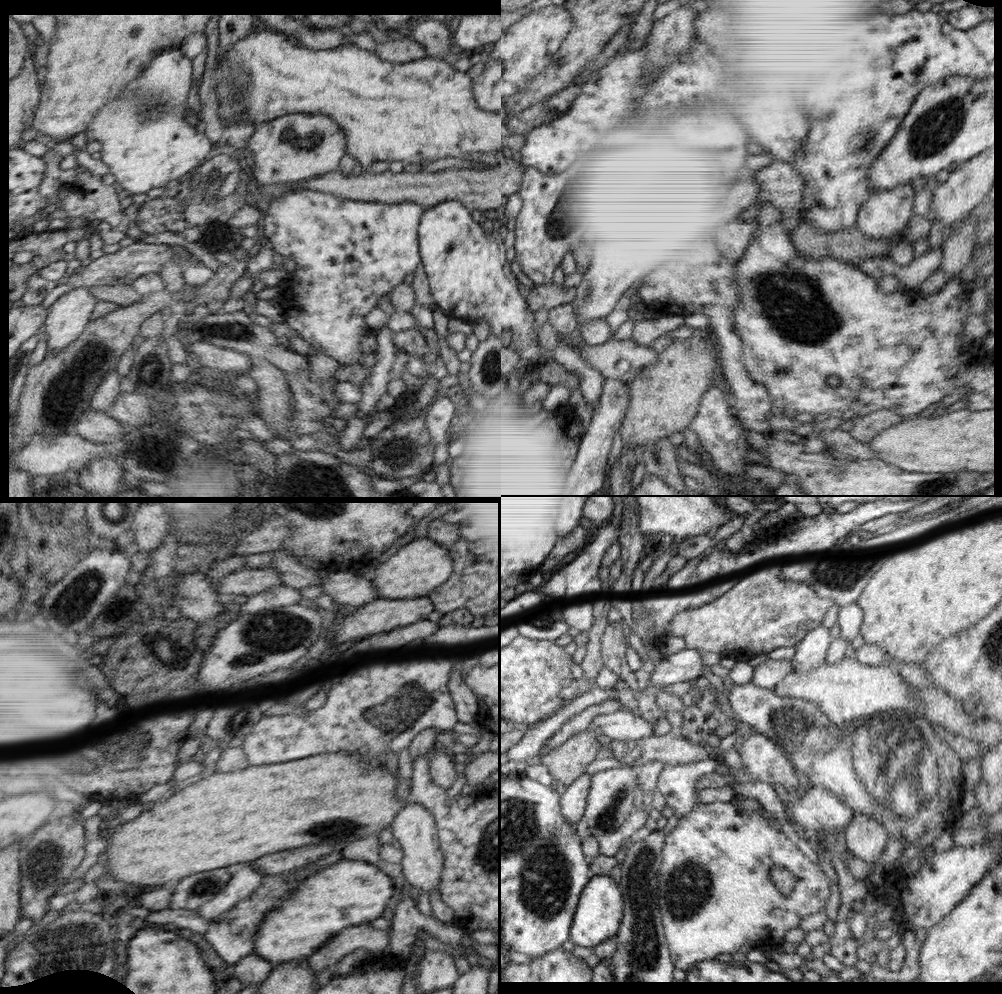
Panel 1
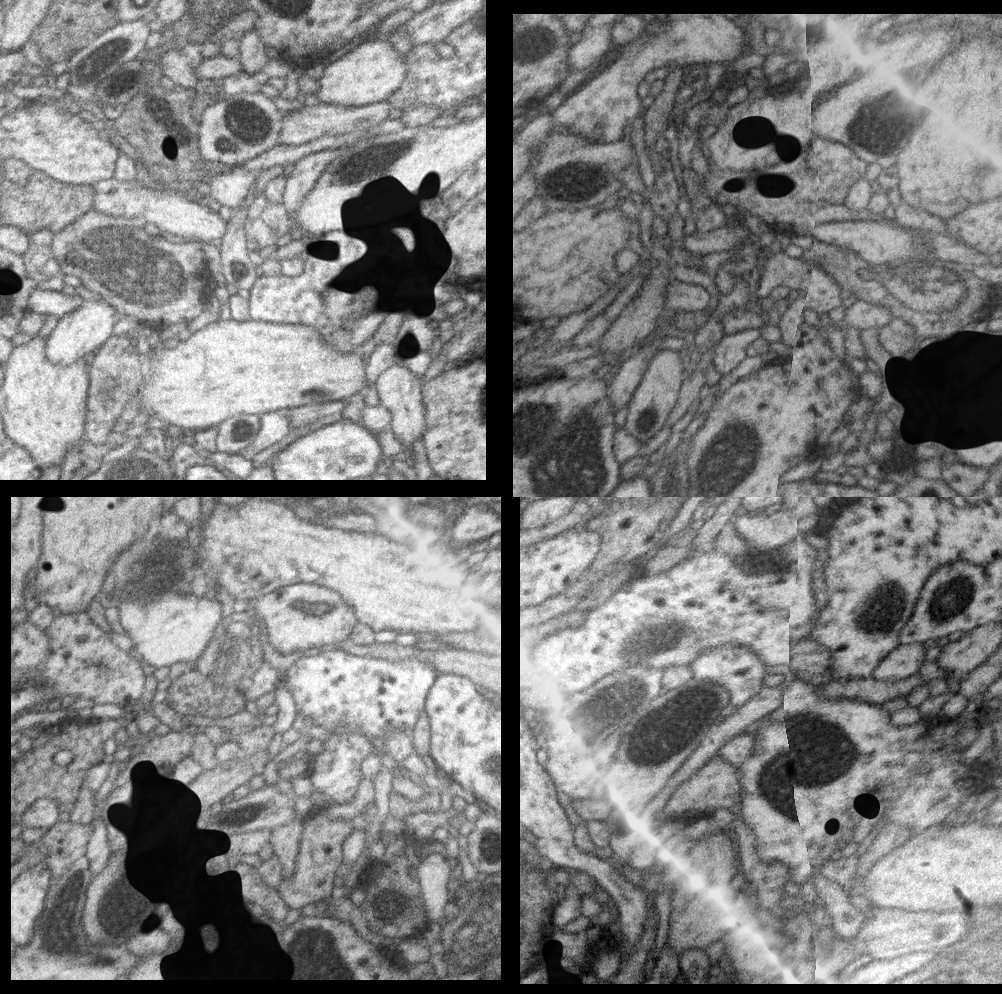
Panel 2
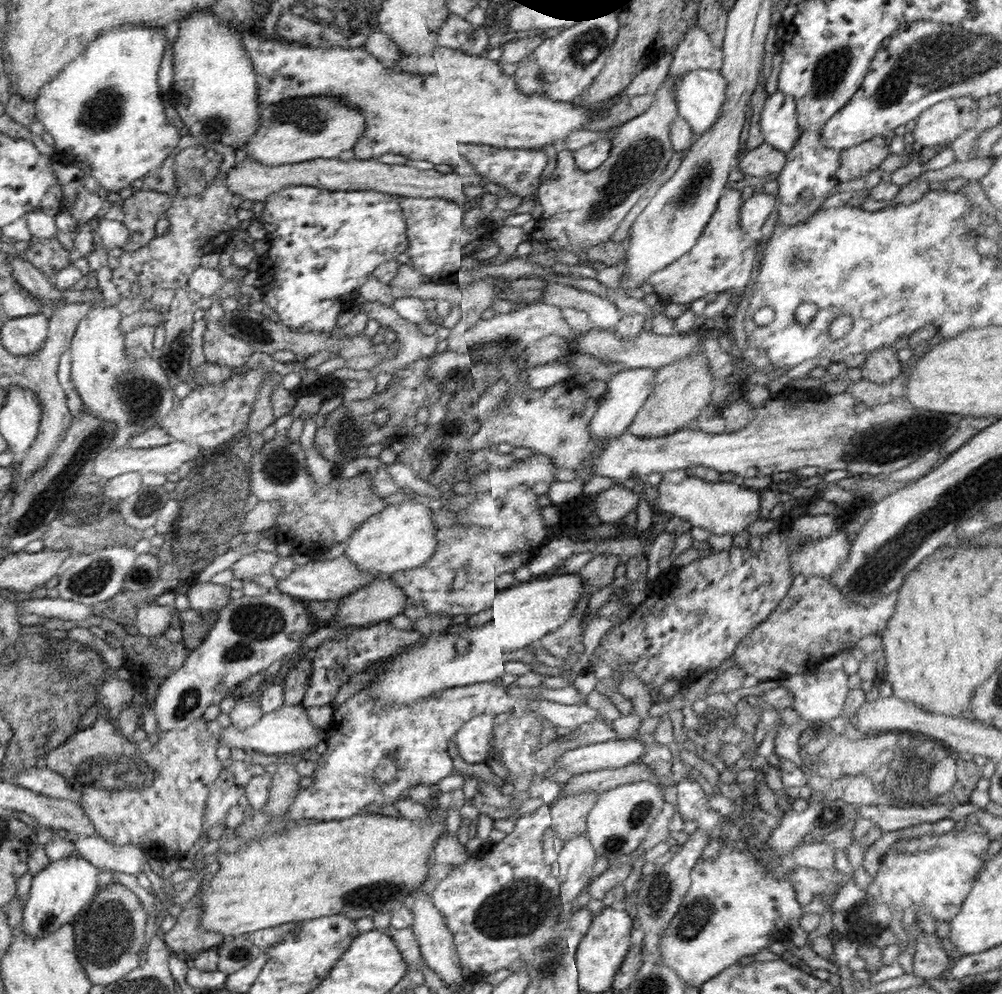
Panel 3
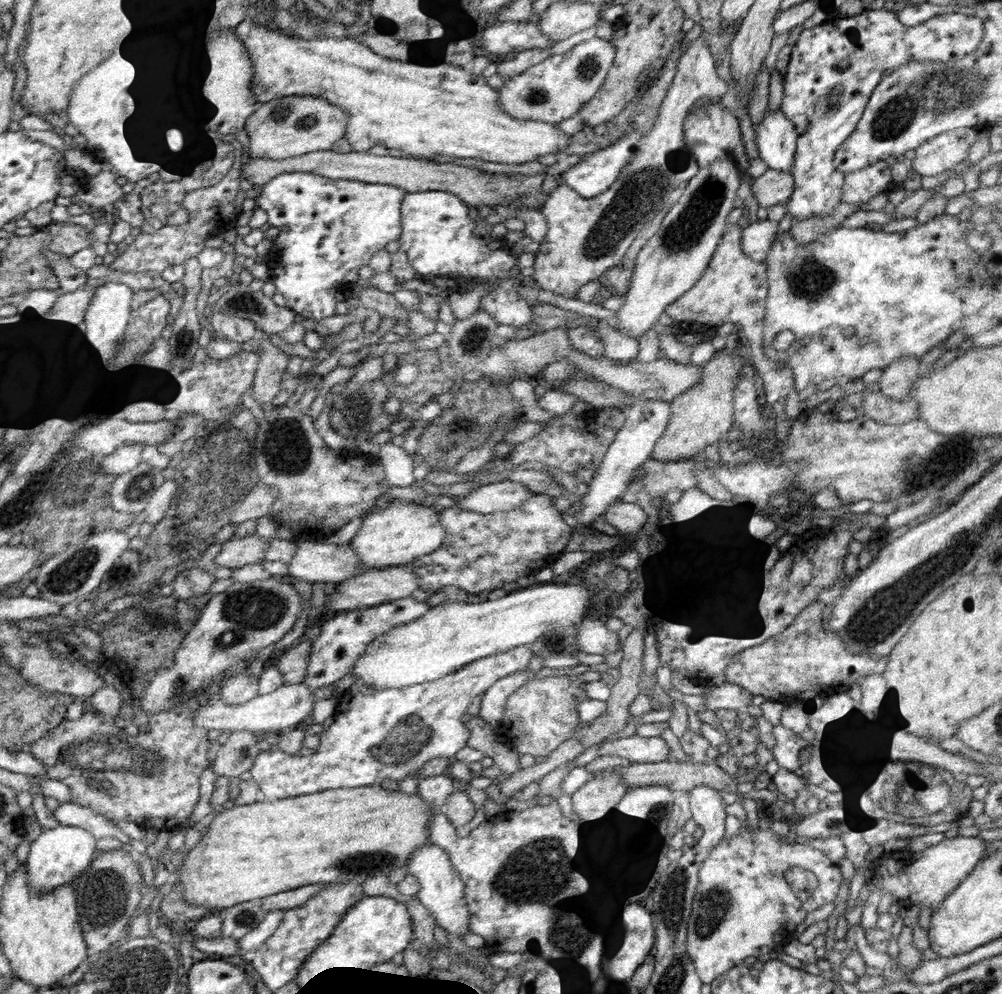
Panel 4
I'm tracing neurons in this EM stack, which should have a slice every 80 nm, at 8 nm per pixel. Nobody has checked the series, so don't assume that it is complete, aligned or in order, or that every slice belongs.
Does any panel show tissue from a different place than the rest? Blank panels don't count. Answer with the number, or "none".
none

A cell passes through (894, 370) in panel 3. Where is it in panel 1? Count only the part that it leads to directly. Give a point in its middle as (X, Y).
(869, 425)

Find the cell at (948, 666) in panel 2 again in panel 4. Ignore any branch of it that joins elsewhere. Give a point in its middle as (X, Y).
(940, 155)

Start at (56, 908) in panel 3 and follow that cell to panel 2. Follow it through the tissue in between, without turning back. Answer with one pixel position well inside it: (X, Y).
(87, 331)

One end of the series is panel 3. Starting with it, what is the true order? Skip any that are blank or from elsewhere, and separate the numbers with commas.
3, 4, 1, 2

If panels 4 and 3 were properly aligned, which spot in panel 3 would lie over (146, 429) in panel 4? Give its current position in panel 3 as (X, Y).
(146, 453)

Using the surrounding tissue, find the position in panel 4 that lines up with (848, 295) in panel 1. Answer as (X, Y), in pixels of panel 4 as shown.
(846, 247)

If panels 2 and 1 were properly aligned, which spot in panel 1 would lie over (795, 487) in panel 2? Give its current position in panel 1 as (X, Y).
(753, 968)

